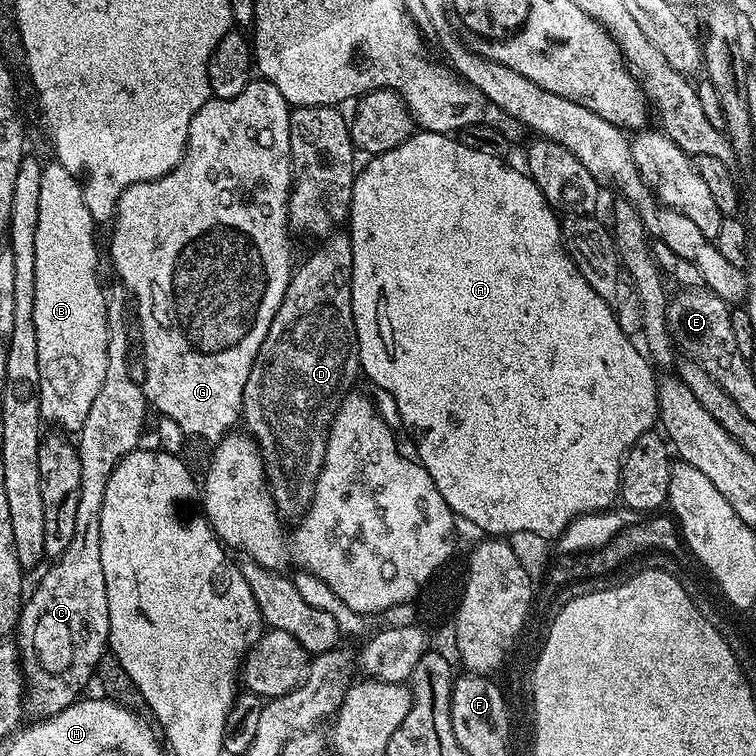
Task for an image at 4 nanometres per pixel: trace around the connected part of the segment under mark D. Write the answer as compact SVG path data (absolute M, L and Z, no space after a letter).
M337 230L323 237L320 249L305 262L297 267L292 273L292 281L288 284L286 294L276 311L274 322L270 322L270 330L254 358L254 366L250 370L250 378L246 378L246 390L244 391L244 410L242 413L242 424L247 435L256 441L256 447L260 449L260 457L264 460L264 478L268 482L268 490L272 494L272 501L276 504L276 510L281 517L296 516L303 517L304 513L316 499L316 483L320 477L320 471L324 468L326 458L326 442L328 441L328 426L333 416L338 414L344 399L348 393L353 391L356 375L361 375L360 347L356 337L356 327L352 317L352 238L347 231Z

